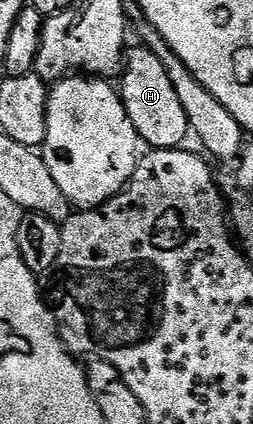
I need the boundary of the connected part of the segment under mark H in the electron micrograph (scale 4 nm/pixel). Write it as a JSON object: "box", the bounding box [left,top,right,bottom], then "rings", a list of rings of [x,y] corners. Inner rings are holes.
{"box":[119,47,191,150],"rings":[[[144,47],[136,48],[128,50],[125,68],[119,78],[119,92],[138,138],[144,144],[146,141],[150,150],[175,149],[184,146],[185,136],[188,138],[191,130],[187,111],[183,111],[183,103],[175,93],[171,75],[167,75],[167,67],[159,63],[159,55]]]}

